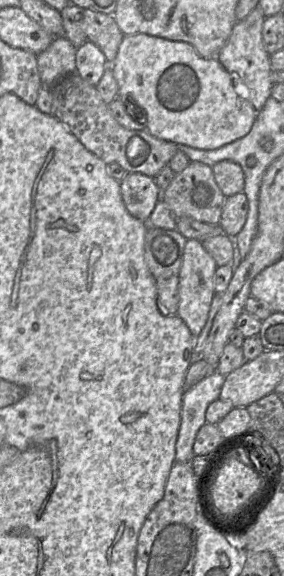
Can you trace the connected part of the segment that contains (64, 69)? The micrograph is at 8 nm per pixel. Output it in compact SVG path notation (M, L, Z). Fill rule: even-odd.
M55 36L51 44L37 55L42 84L51 87L62 77L75 73L77 48L64 36Z

